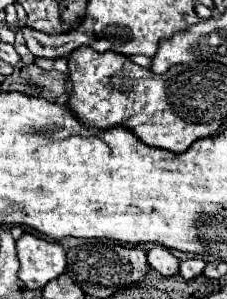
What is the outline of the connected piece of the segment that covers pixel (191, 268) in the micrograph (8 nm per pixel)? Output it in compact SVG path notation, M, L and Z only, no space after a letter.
M183 259L179 261L179 275L183 279L195 279L197 275L203 273L205 261L203 259Z

